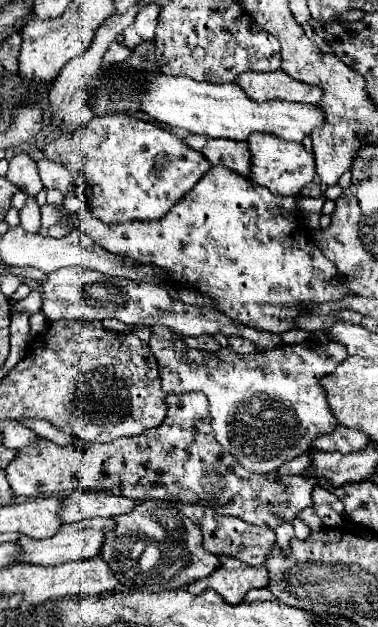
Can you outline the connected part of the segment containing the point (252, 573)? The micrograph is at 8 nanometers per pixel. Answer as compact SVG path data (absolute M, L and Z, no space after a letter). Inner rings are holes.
M220 556L220 566L208 578L196 580L186 586L188 592L200 594L206 588L214 588L228 604L240 604L252 588L266 588L270 574L266 566L248 566L232 556Z

